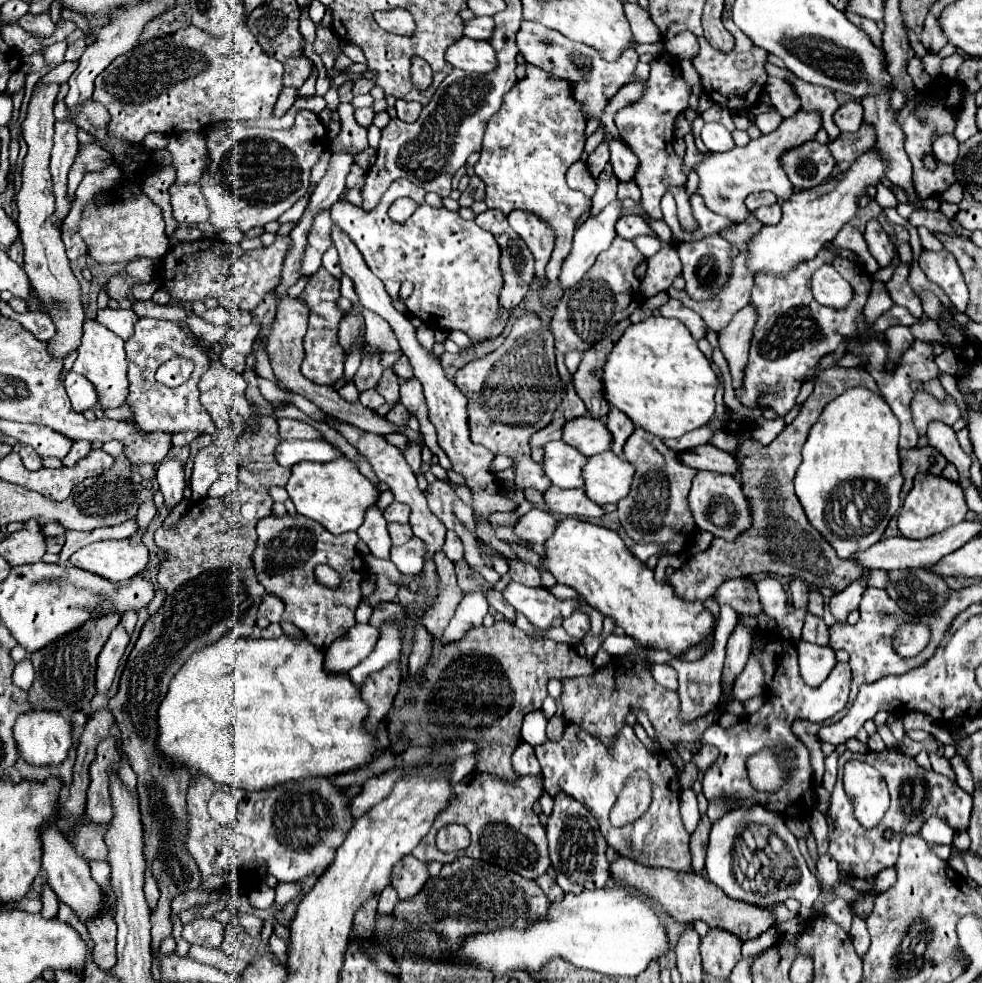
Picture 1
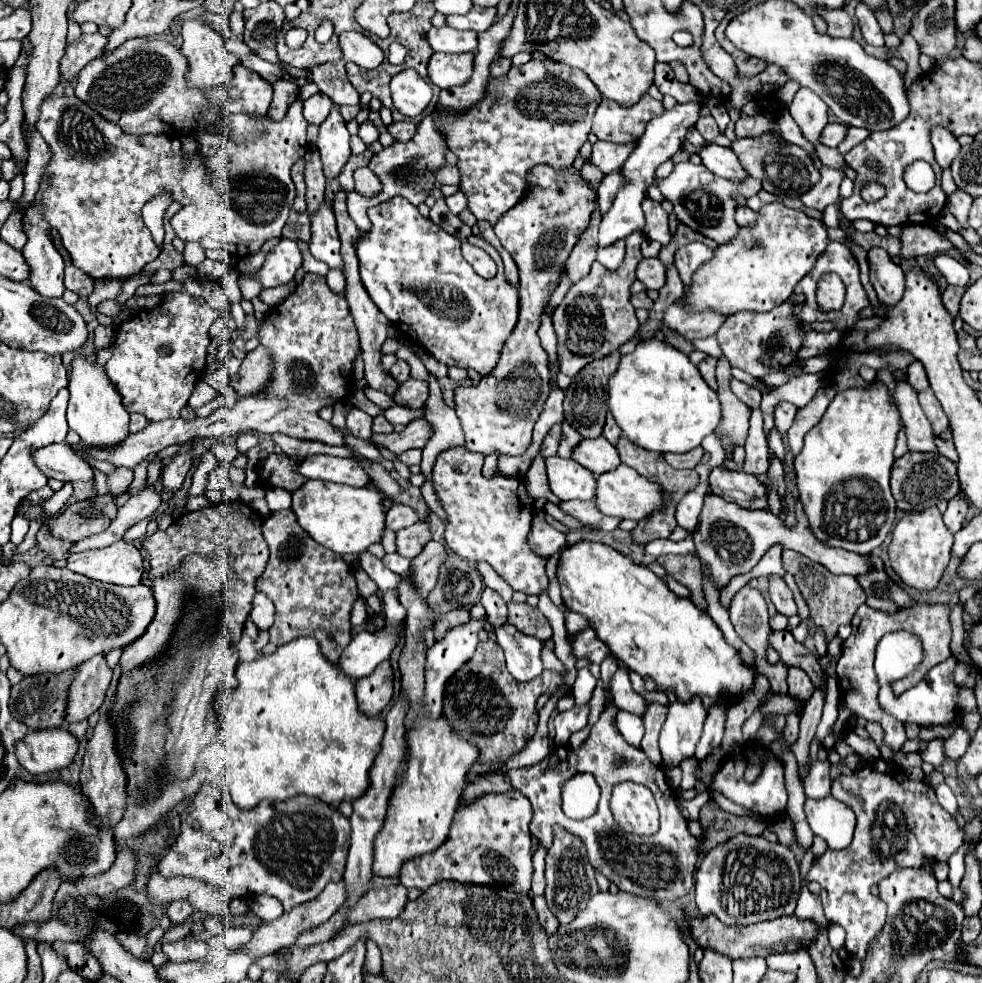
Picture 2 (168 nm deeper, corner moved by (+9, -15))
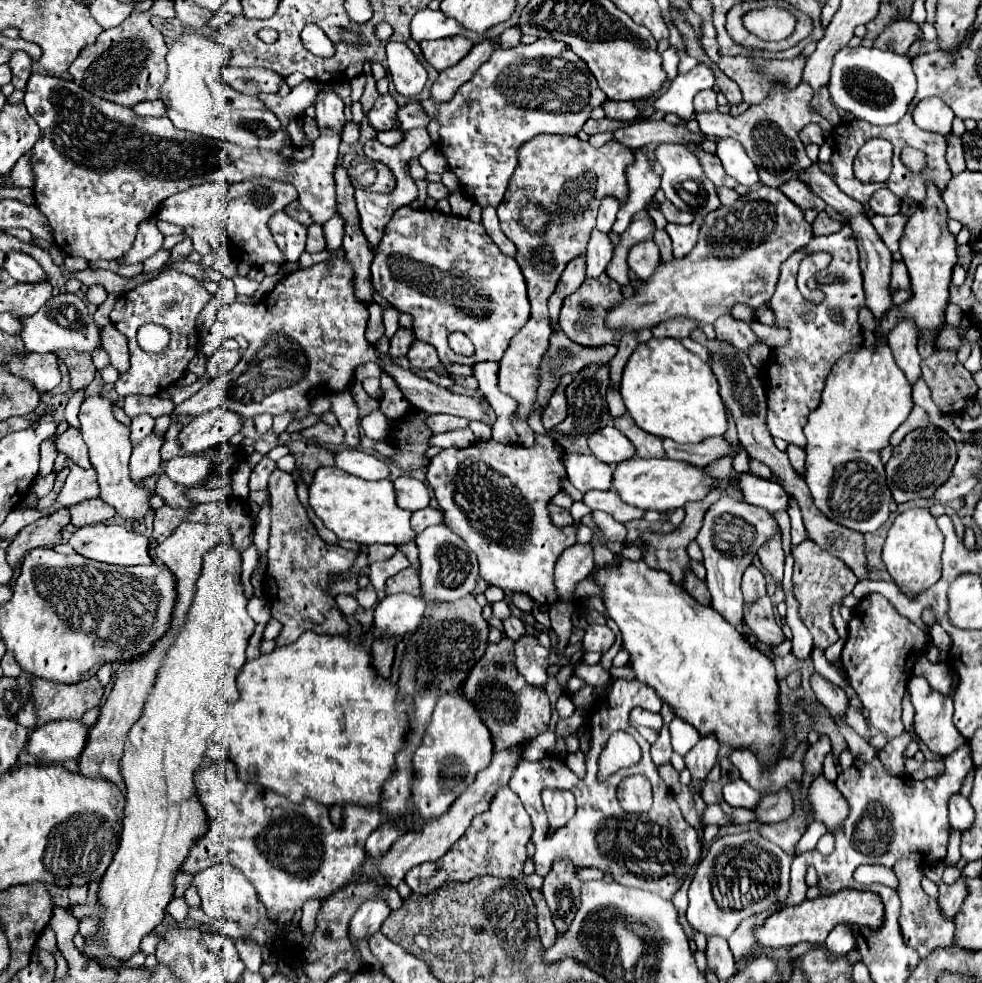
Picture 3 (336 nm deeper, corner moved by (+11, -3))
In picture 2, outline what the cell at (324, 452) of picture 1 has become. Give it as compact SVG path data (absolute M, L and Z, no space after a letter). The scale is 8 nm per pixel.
M308 456L306 460L296 464L296 472L304 478L314 480L328 480L328 482L340 482L348 486L366 486L368 476L362 470L362 464L358 464L352 458L336 458L336 456Z

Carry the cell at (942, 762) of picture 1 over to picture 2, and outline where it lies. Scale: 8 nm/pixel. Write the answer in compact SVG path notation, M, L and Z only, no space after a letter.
M938 784L938 786L934 788L934 792L936 792L936 798L938 798L938 802L942 804L942 808L944 808L944 810L948 810L950 814L954 814L954 812L958 810L956 796L952 794L952 790L950 790L950 786L948 786L948 784Z

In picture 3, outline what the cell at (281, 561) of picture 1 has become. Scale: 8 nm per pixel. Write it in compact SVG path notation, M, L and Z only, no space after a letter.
M276 468L270 474L268 492L272 496L272 512L270 512L272 524L270 524L270 540L268 540L268 558L270 560L268 560L268 572L266 572L266 588L268 588L266 596L272 606L272 618L276 618L282 624L282 634L276 638L276 644L278 646L292 644L298 640L298 636L302 636L308 630L312 630L316 634L346 634L348 622L346 622L344 614L340 612L340 608L336 606L336 600L326 594L326 588L334 582L334 574L344 574L346 570L352 568L360 550L348 550L338 544L326 544L320 538L314 524L308 520L304 506L298 502L296 484L288 472Z

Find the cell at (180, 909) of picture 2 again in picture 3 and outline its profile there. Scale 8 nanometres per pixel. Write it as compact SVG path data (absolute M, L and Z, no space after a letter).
M178 872L178 874L176 874L176 892L174 892L174 896L182 896L184 890L186 890L190 884L192 884L192 874L188 874L188 872Z

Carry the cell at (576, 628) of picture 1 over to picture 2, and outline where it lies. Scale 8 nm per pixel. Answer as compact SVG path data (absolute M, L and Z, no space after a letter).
M584 628L580 632L576 632L574 636L568 636L568 644L572 646L572 652L576 658L588 658L596 664L600 664L606 654L610 652L608 646L596 636L596 632L592 628Z

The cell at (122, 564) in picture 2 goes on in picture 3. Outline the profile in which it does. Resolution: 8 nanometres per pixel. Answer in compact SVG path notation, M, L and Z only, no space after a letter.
M118 524L82 526L72 534L70 546L90 560L108 564L152 564L152 558L148 554L148 538Z

